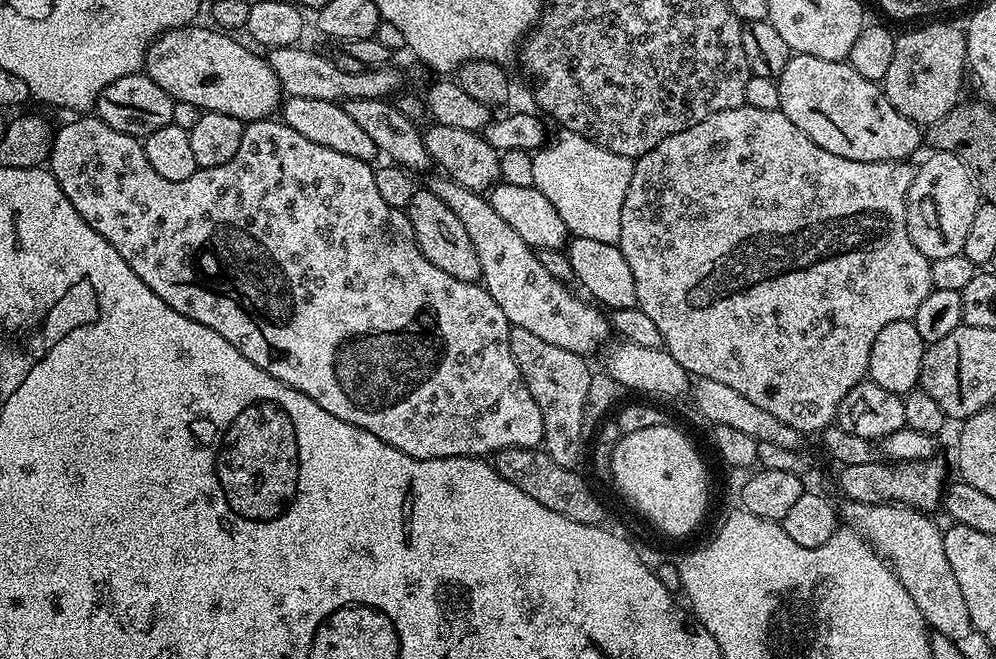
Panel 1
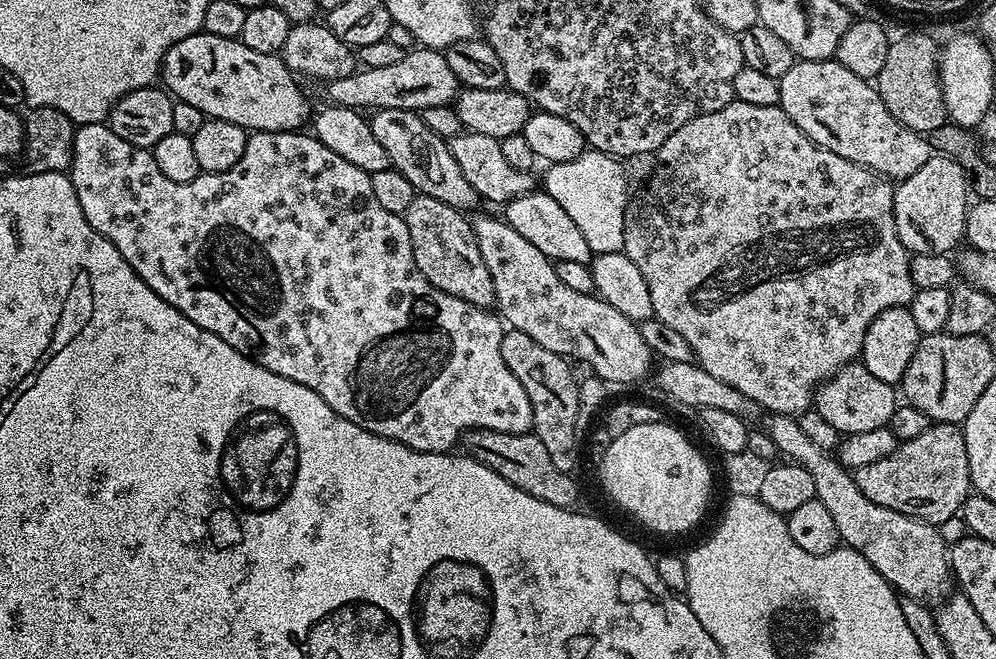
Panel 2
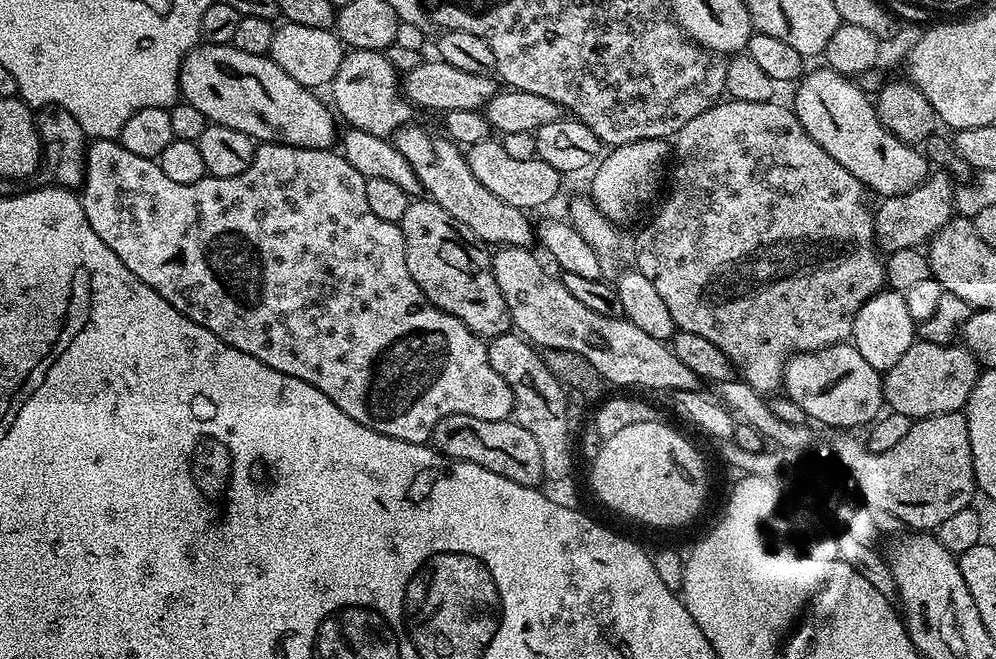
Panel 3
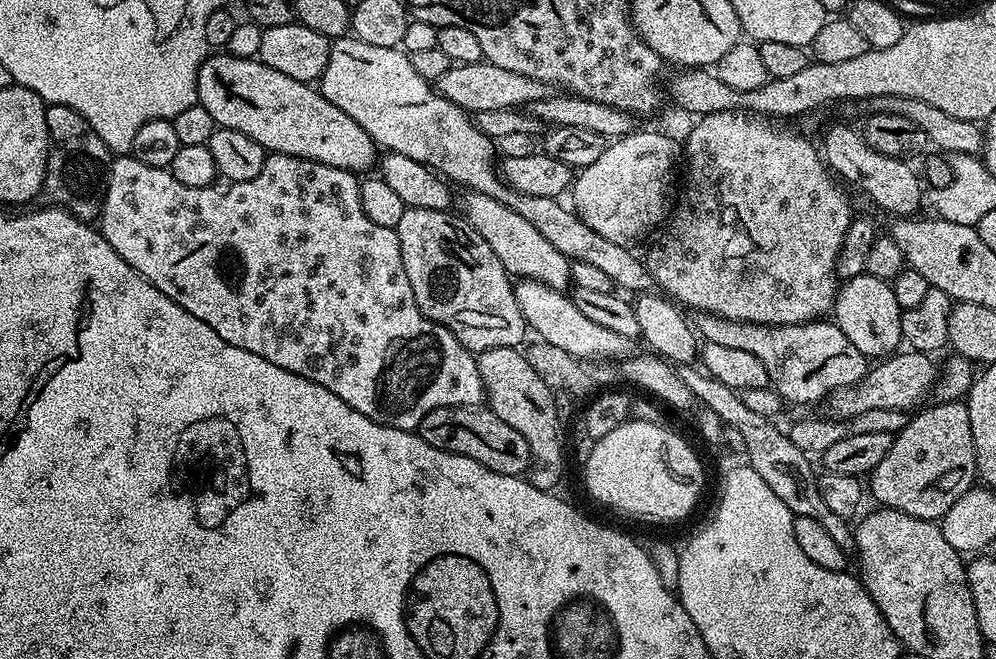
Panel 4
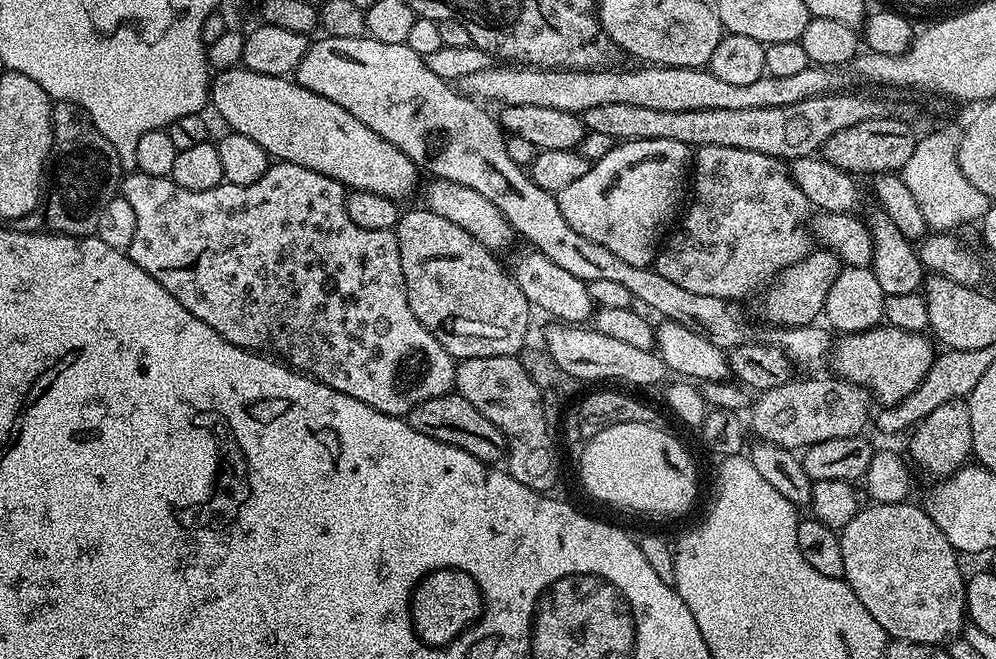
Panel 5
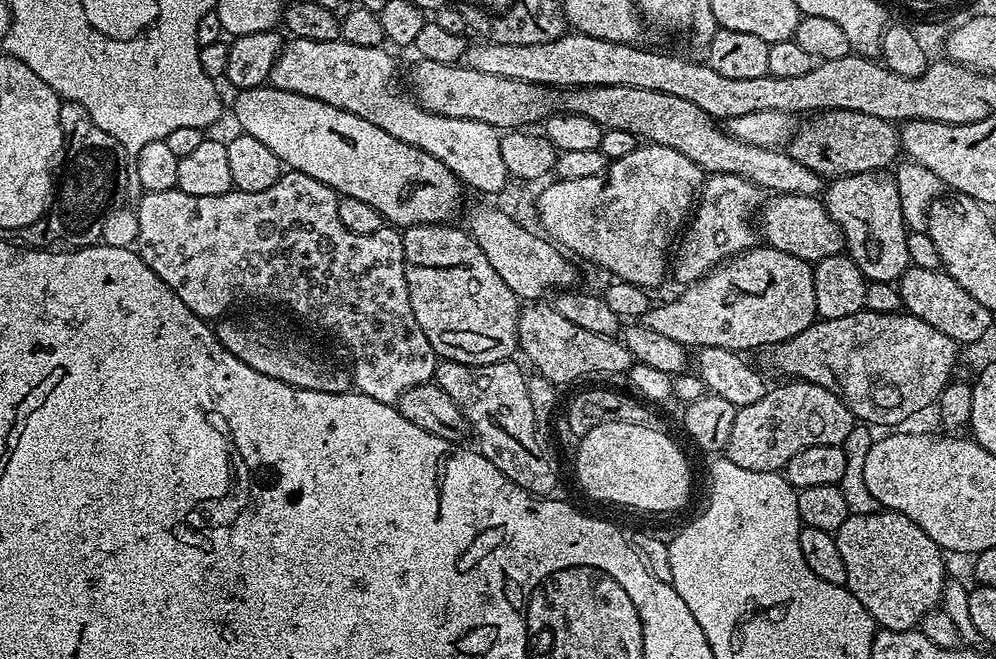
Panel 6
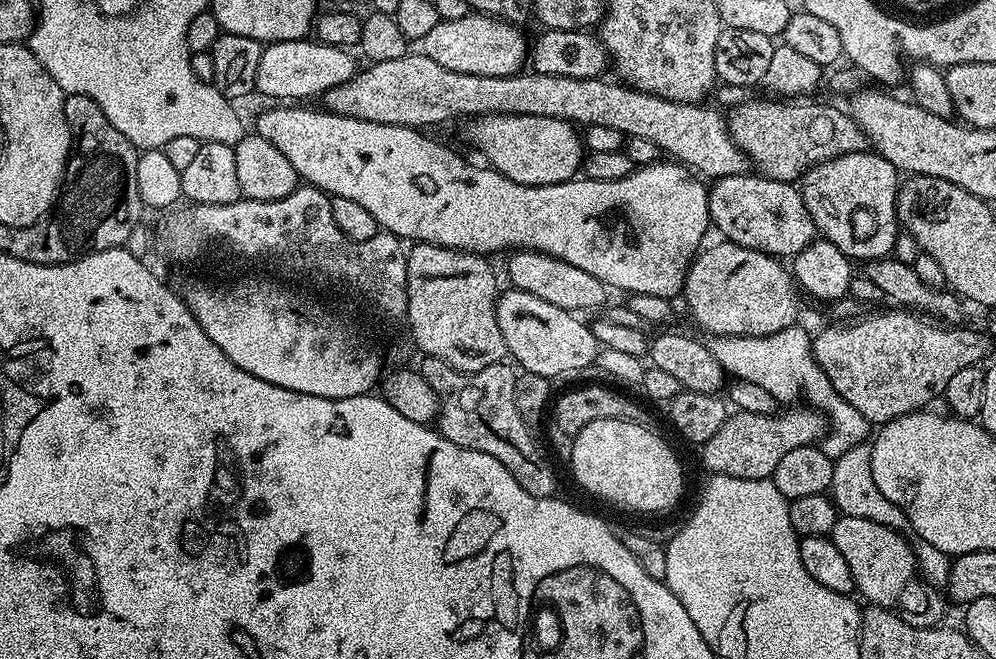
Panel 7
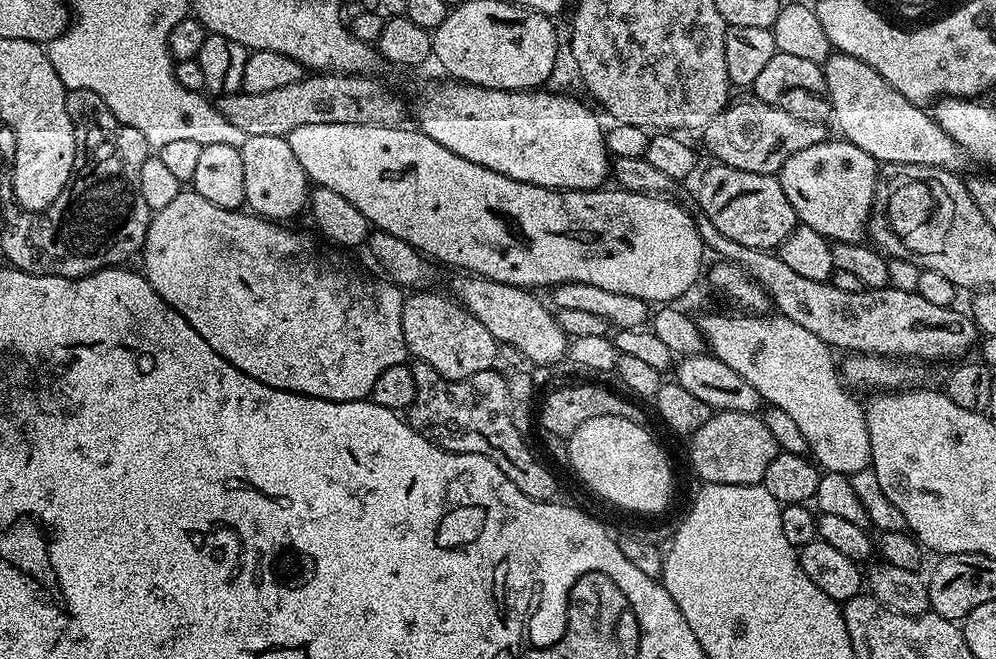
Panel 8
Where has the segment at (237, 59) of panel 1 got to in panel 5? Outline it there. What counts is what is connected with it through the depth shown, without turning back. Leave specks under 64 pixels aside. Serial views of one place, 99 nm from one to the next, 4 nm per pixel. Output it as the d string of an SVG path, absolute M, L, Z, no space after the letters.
M243 66L225 68L217 76L220 77L217 80L215 77L210 84L211 107L216 107L217 114L228 123L227 127L231 131L237 132L238 134L246 134L246 138L254 138L254 142L258 142L258 146L262 146L262 150L266 150L269 157L275 158L277 161L285 164L306 166L306 170L314 170L318 174L326 174L338 181L339 184L344 185L345 189L368 190L370 194L382 194L386 198L397 202L404 202L404 199L415 190L416 183L418 183L417 188L421 183L421 173L418 171L416 164L406 154L402 154L402 150L398 150L398 146L386 142L386 138L382 138L382 134L374 134L374 130L370 130L370 126L366 126L366 122L358 122L358 118L354 118L354 114L350 114L350 110L342 110L342 106L330 102L330 98L322 98L318 94L314 94L314 90L306 90L302 85L296 83L295 79L286 76L271 76L270 74L254 74L249 68Z

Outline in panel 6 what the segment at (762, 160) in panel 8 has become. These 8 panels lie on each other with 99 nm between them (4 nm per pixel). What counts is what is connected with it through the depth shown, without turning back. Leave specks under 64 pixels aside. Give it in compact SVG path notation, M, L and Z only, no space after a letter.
M854 110L822 112L805 120L808 121L797 127L786 151L821 178L882 172L891 169L897 163L896 155L901 155L900 134L891 120Z

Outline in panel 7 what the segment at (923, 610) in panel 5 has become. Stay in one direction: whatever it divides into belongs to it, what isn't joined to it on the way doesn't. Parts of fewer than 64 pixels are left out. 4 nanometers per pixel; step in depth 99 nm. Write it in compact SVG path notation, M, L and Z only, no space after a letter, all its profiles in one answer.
M840 514L834 522L830 538L850 565L850 574L854 574L856 583L855 591L861 592L869 605L891 609L901 603L906 586L913 583L918 572L913 545L905 533L895 532L869 519Z

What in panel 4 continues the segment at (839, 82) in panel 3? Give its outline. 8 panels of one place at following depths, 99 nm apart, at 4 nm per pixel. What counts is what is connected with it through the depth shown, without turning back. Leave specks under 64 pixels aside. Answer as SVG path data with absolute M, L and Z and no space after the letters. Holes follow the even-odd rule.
M844 124L841 128L832 128L824 136L822 156L829 169L841 181L849 180L856 188L861 188L878 207L889 212L889 217L915 217L920 208L921 177L911 168L907 159L898 156L887 156L876 152L864 141L863 135L856 132L850 125ZM917 176L917 177L916 177ZM844 179L844 180L843 180Z

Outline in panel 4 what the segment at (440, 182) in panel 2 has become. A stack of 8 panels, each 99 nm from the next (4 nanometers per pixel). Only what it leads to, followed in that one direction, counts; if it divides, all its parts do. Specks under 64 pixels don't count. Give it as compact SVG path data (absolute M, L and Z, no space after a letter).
M465 191L463 195L464 219L475 232L482 234L482 238L486 238L490 250L498 254L498 262L502 262L509 276L542 282L559 292L564 292L572 284L573 261L569 260L566 254L562 254L562 250L557 250L531 222L526 222L522 214L518 214L516 210L510 210L510 206L486 194Z

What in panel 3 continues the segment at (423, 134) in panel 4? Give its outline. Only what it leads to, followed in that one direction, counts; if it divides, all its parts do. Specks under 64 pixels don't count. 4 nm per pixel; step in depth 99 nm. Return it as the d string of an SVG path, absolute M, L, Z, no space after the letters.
M349 51L342 66L338 66L338 74L332 80L330 91L331 103L342 120L344 115L345 125L366 130L366 134L388 138L413 119L413 105L404 97L396 68L390 66L384 52Z

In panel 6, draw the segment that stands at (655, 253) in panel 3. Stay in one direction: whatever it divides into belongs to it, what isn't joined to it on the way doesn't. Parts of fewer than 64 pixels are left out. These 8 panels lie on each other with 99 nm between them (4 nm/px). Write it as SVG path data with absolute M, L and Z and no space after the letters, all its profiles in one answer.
M711 173L700 190L694 215L679 237L678 247L670 264L671 275L676 275L681 280L681 285L687 286L700 280L711 268L718 267L731 256L747 252L758 240L754 217L761 204L761 189L751 180L738 174Z

